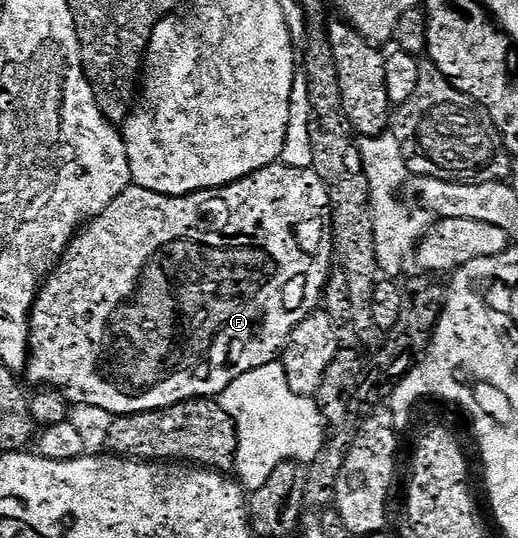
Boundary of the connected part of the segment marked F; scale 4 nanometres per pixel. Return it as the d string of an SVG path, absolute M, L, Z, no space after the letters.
M282 163L268 164L263 170L252 172L233 184L222 188L204 188L188 196L164 196L146 188L124 188L107 206L84 225L73 237L69 247L49 273L37 293L33 311L29 313L29 349L24 375L33 386L48 386L59 390L70 405L99 406L115 418L136 412L153 412L157 408L175 406L184 400L217 398L243 374L259 366L274 363L289 341L291 330L313 312L327 292L331 275L331 225L329 222L329 195L319 178L310 168L286 168Z

